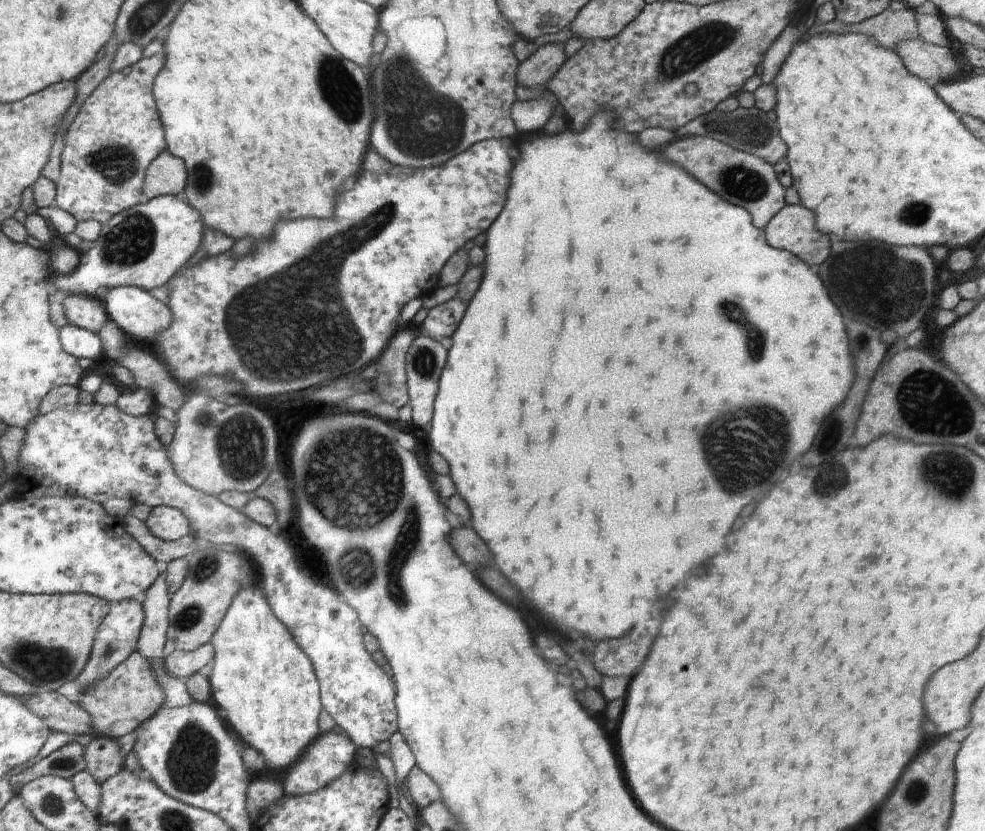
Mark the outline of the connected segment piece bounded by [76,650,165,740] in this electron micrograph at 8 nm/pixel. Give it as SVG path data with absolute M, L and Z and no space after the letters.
M136 650L124 663L110 671L107 677L92 685L85 694L81 694L76 704L90 715L94 736L118 740L120 736L137 730L142 723L156 714L162 708L164 698L154 664Z

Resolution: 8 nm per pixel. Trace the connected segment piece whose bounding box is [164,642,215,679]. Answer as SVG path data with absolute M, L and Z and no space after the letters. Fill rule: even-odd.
M210 642L193 651L172 651L164 658L164 668L172 676L185 679L206 666L214 655L215 650Z

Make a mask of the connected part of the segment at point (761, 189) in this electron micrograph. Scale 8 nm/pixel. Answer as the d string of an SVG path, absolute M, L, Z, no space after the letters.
M688 136L664 148L664 158L680 164L688 174L727 203L745 208L751 214L756 228L764 229L769 220L786 205L785 188L778 182L773 166L755 154L701 136Z

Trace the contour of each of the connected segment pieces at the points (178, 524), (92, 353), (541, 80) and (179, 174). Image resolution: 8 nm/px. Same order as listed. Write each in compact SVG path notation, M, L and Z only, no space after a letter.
M154 507L145 521L150 532L159 539L175 541L186 536L191 528L189 520L174 507Z
M68 324L60 329L61 344L67 353L78 358L94 358L104 352L101 338L97 333Z
M547 43L537 47L537 51L519 63L517 84L523 87L546 86L548 80L566 62L565 44Z
M164 149L154 158L154 168L150 168L150 176L146 174L147 197L152 200L160 195L182 196L186 177L184 161Z

